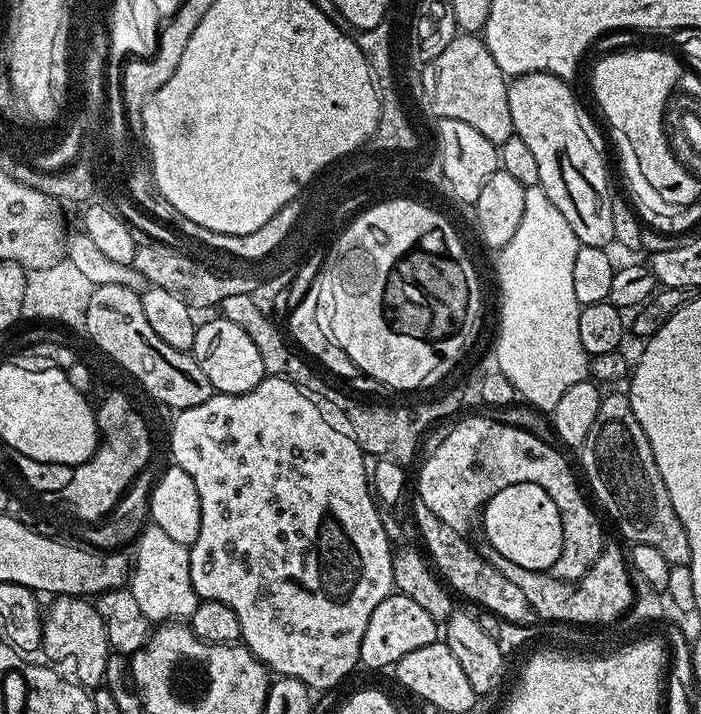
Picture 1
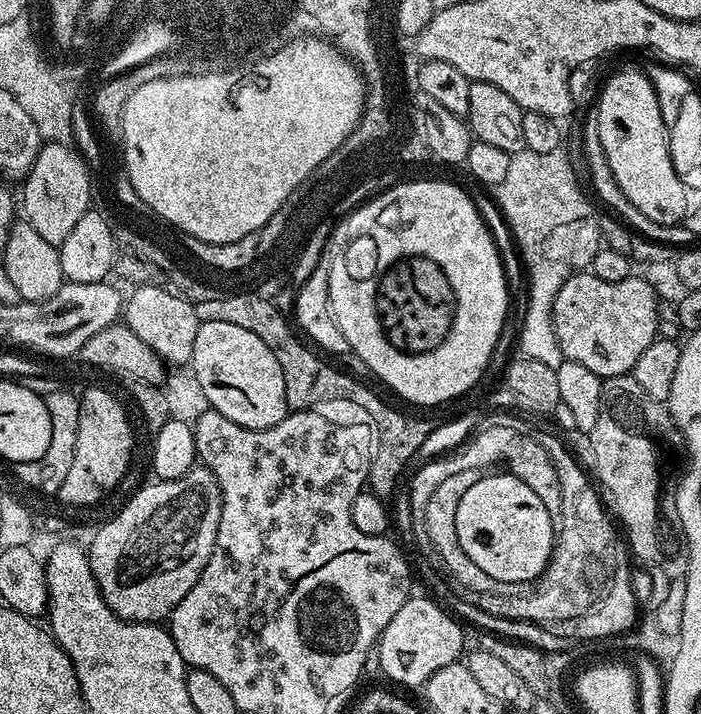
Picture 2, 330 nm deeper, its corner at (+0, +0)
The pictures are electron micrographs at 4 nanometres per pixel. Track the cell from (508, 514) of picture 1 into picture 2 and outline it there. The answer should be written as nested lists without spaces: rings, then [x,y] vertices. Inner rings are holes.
[[[511,474],[504,476],[481,475],[478,482],[462,495],[462,500],[457,510],[457,534],[458,542],[462,550],[466,550],[467,558],[474,562],[478,570],[484,570],[486,574],[496,579],[498,583],[506,583],[509,586],[524,584],[527,580],[536,582],[548,567],[552,557],[554,545],[554,519],[543,506],[541,498],[538,498],[526,482],[520,481]]]

